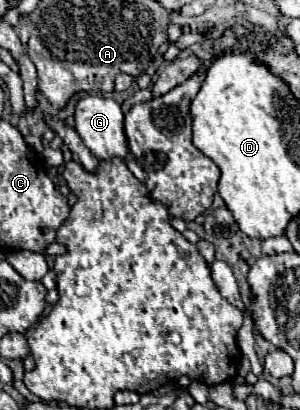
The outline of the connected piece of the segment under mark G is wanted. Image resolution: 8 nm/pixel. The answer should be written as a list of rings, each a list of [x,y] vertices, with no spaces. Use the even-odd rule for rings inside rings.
[[[88,94],[82,100],[78,100],[74,112],[74,128],[80,134],[86,148],[98,160],[110,160],[112,156],[124,158],[128,152],[128,142],[124,134],[124,114],[120,110],[120,104],[112,98],[104,98],[100,94]]]

